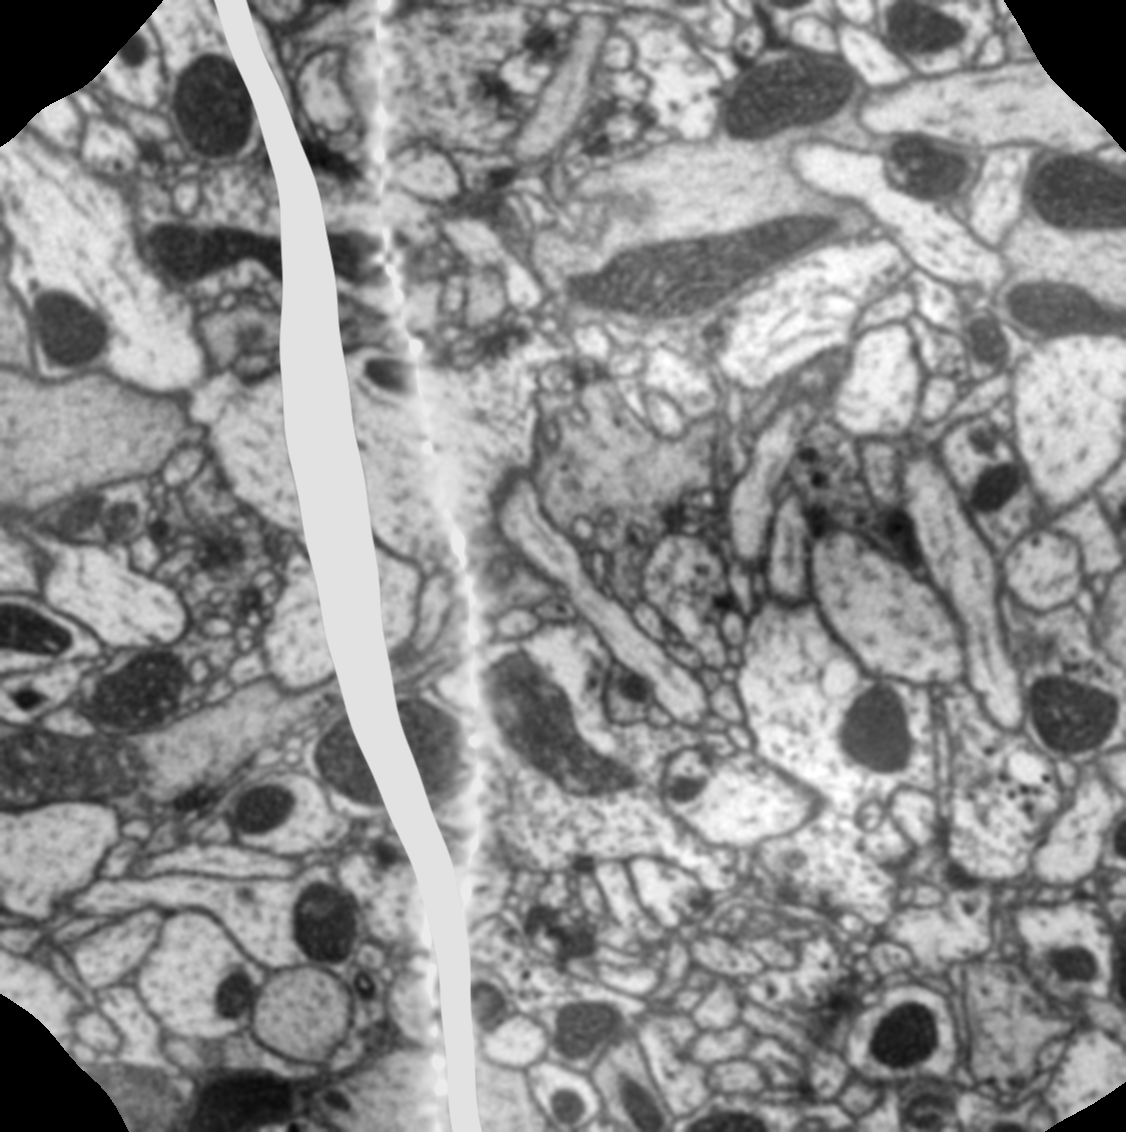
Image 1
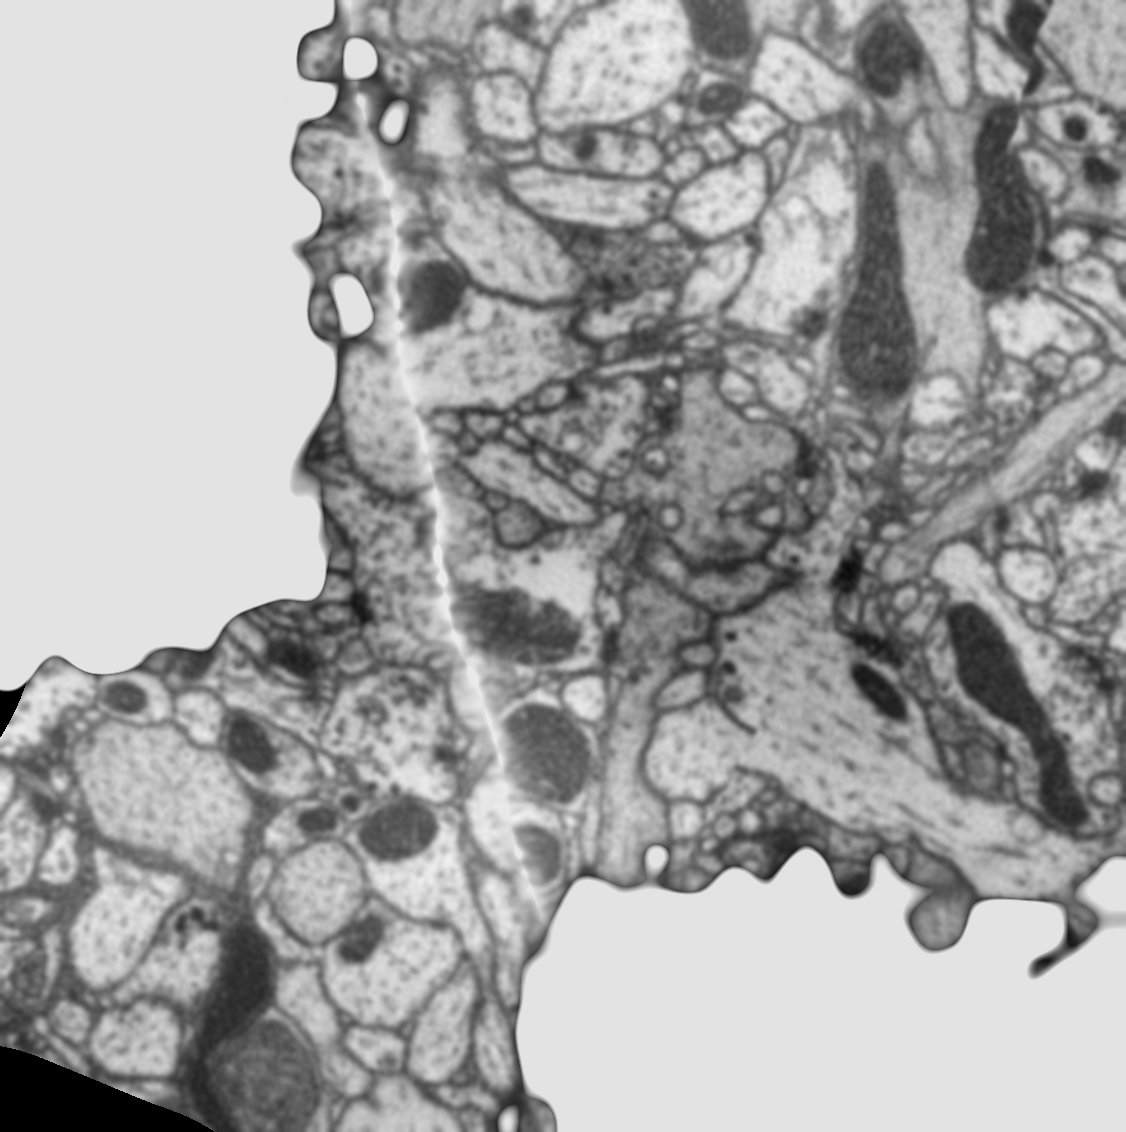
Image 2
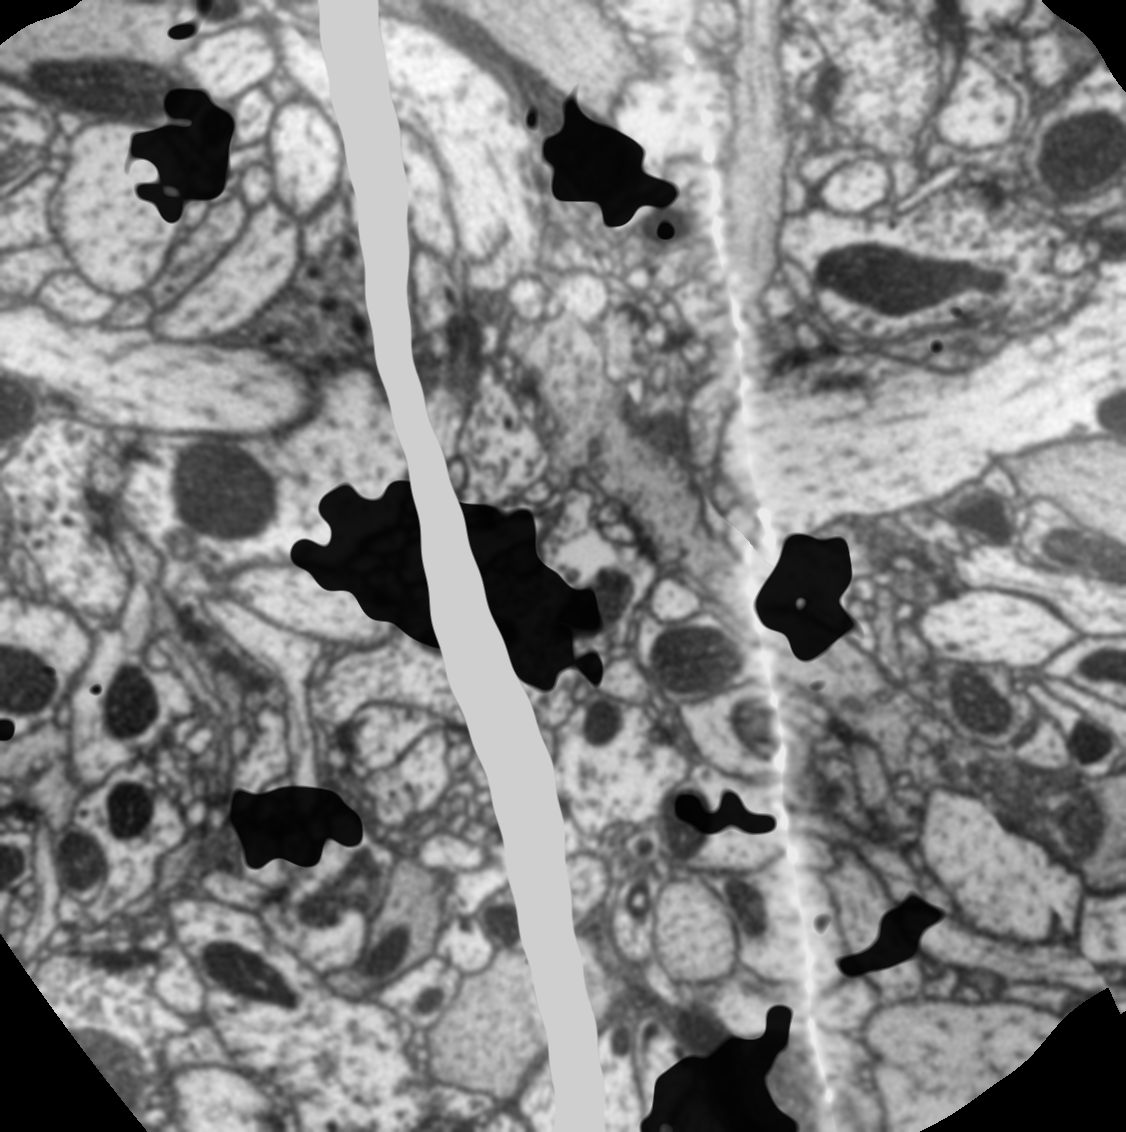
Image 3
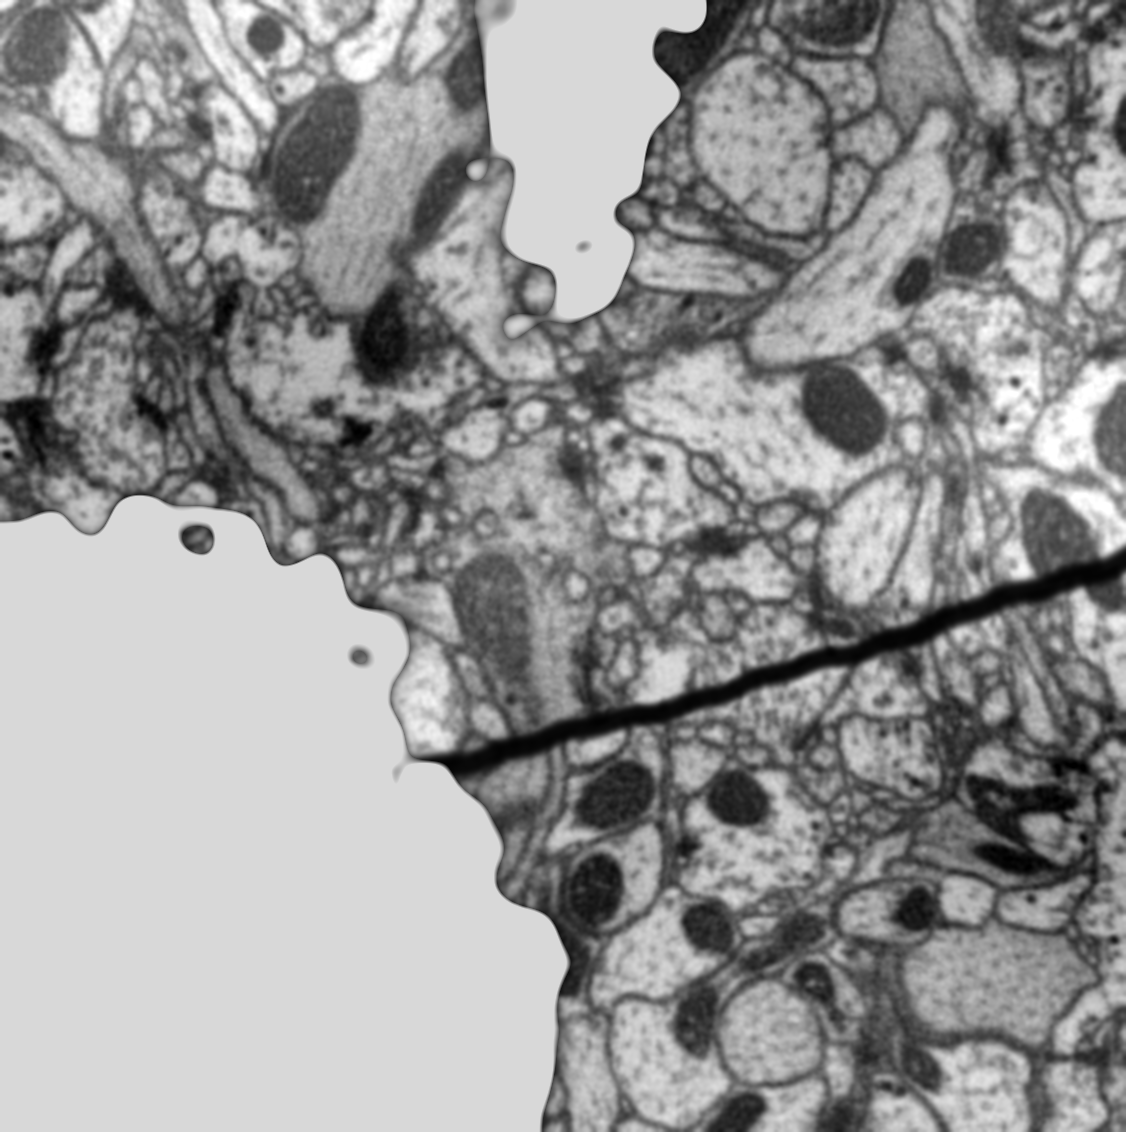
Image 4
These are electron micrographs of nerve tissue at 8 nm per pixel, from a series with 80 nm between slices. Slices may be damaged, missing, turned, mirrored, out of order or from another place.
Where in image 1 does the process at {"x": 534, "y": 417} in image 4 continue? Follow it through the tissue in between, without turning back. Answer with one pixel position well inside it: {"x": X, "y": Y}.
{"x": 664, "y": 417}

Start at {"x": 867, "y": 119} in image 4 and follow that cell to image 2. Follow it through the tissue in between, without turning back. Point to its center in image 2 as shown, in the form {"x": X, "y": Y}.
{"x": 496, "y": 49}

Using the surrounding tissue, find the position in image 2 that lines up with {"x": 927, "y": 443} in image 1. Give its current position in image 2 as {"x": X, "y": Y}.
{"x": 643, "y": 192}

